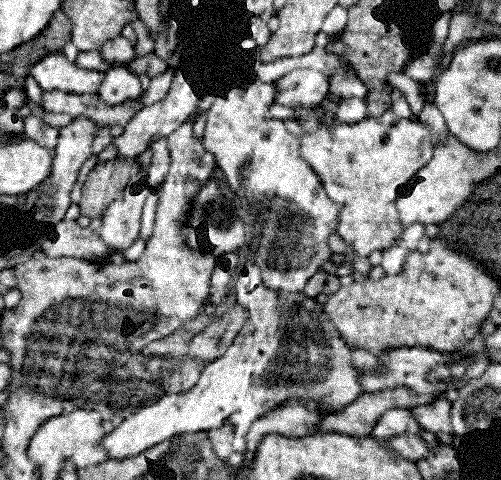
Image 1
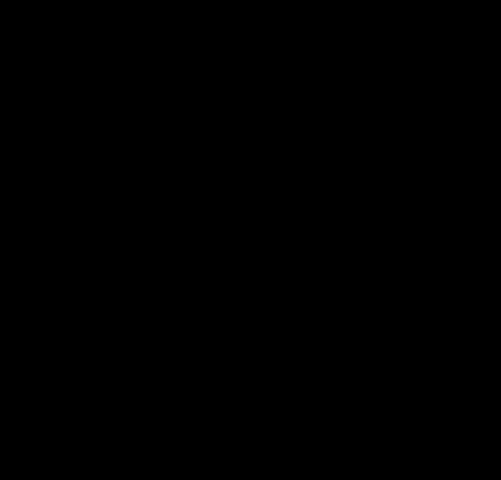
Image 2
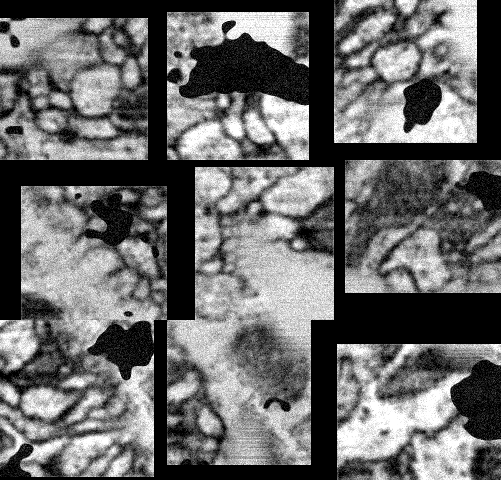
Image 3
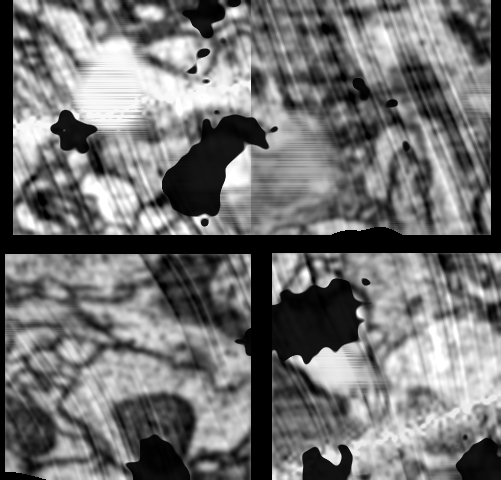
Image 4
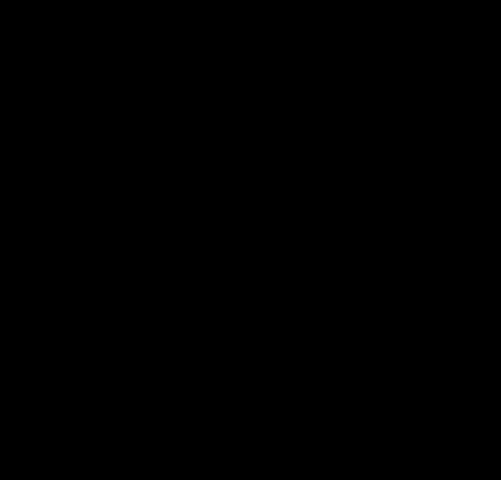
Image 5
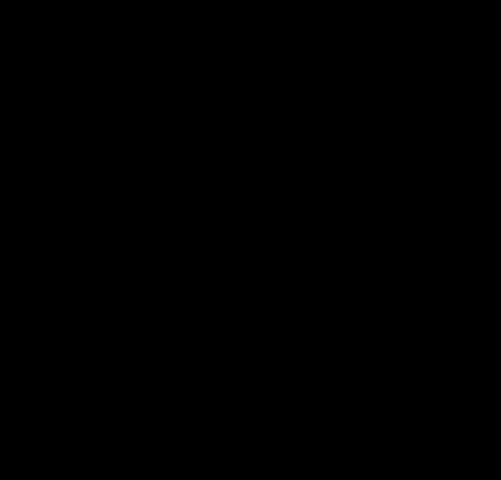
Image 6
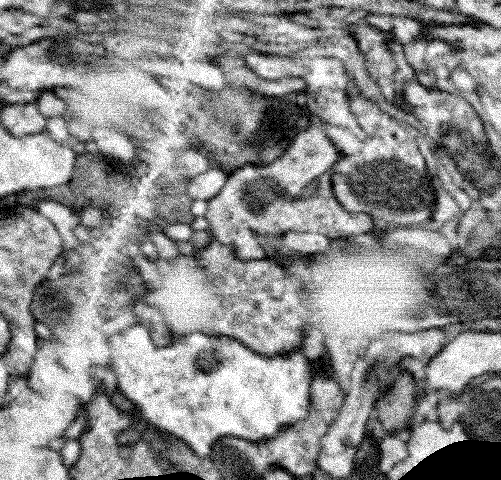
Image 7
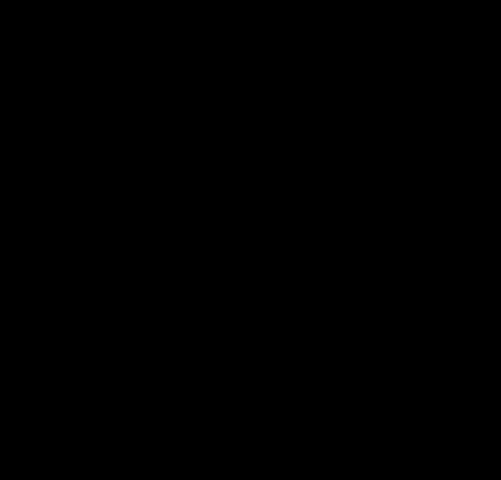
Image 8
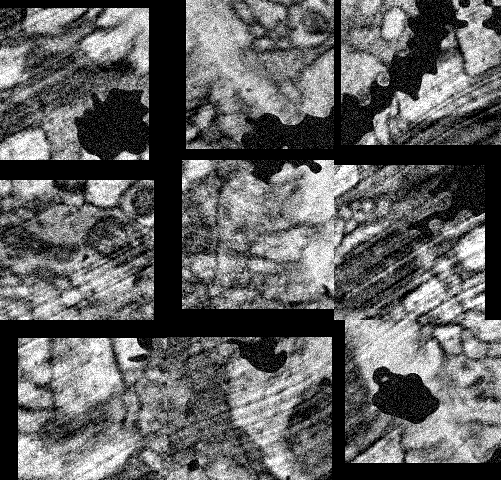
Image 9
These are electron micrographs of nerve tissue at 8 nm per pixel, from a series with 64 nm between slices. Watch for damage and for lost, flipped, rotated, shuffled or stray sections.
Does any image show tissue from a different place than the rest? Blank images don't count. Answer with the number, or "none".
7

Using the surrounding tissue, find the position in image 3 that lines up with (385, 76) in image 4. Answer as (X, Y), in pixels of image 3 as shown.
(437, 174)

